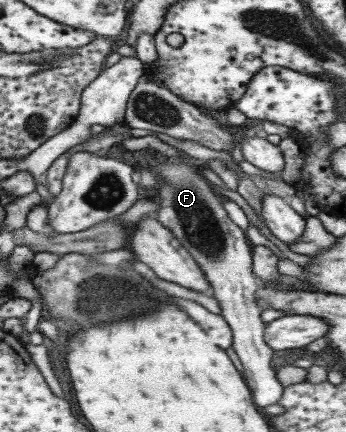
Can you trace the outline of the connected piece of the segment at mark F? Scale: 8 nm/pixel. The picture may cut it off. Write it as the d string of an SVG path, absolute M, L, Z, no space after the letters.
M187 158L168 159L157 165L154 171L164 182L158 184L155 201L160 208L156 219L172 231L206 274L212 286L212 297L216 298L221 308L220 314L231 327L231 348L244 366L241 375L252 392L253 403L260 408L270 407L280 402L285 387L278 381L277 372L273 369L273 350L263 339L266 322L260 317L263 308L256 295L260 282L253 273L252 249L246 243L246 233L230 220L222 206L225 199L198 172L197 165Z

